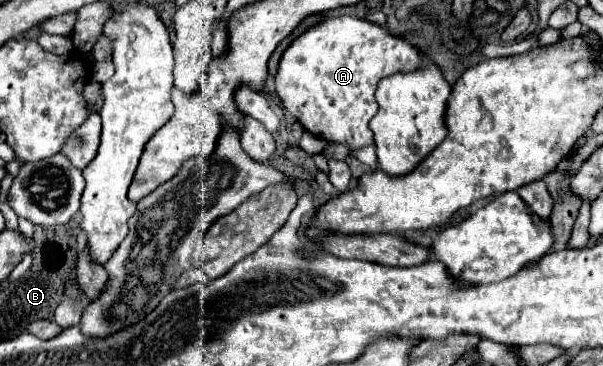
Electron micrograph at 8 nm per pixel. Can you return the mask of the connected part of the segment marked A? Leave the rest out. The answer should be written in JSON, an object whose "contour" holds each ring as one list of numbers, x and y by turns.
{"contour":[[327,16,319,24,305,30,299,38,295,38,283,52,275,76,275,90,281,98,281,104,305,126,305,130,329,142,345,144,353,152,357,148,373,144,369,120,379,108,375,102,377,82,401,70,417,70,417,66,421,66,417,48,407,40,391,36,385,28,355,16]]}

